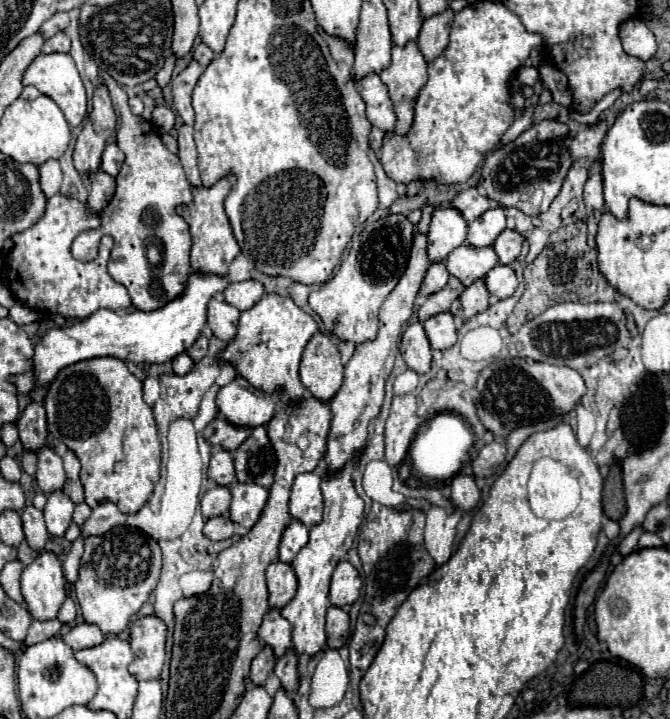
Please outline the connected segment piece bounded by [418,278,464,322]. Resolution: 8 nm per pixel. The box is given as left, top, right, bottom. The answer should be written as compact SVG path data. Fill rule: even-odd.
M450 278L448 284L446 284L440 292L436 292L436 294L424 298L424 302L422 302L420 310L418 310L418 318L420 318L420 322L428 320L428 318L434 316L434 314L448 312L450 304L460 296L460 292L464 292L462 282L460 282L458 278Z

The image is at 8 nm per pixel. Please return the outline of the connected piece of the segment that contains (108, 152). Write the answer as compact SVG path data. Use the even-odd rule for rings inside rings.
M114 142L108 144L104 154L102 154L102 166L100 166L100 170L108 172L110 176L118 176L122 164L124 164L124 152L118 148L118 144L114 144Z

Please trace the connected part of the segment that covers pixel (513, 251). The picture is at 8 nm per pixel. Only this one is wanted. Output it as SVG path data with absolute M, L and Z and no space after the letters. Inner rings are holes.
M504 230L504 232L496 238L496 242L492 244L494 252L498 254L498 262L500 262L500 264L510 264L510 262L514 262L514 260L518 258L518 254L520 254L522 242L524 242L524 238L522 238L518 232L514 232L514 230Z

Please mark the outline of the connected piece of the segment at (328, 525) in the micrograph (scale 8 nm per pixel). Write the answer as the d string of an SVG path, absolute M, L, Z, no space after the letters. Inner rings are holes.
M352 462L344 466L336 476L322 476L322 496L324 496L324 518L318 526L310 528L310 540L308 544L298 552L298 556L292 562L292 568L298 578L298 590L296 596L282 608L282 616L292 624L292 652L296 656L308 654L314 656L326 648L326 632L324 632L324 616L330 606L328 600L328 588L330 588L330 576L342 558L342 552L348 552L352 548L354 536L358 534L358 526L362 522L364 514L364 502L358 498L354 484L350 480Z

